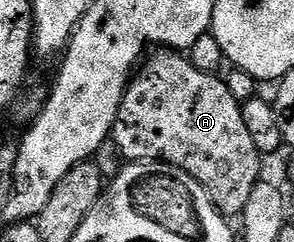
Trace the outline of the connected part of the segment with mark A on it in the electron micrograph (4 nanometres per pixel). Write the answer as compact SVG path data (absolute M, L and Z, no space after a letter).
M156 50L153 52L156 53L154 53L152 57L149 55L147 59L139 65L138 71L133 75L127 90L124 91L122 106L118 106L118 118L114 122L112 135L110 137L111 143L113 145L116 143L117 150L115 149L115 151L119 153L121 157L124 155L125 157L123 159L125 161L133 164L169 164L170 166L174 166L177 173L189 176L198 181L206 190L210 202L219 210L221 216L225 218L233 218L232 216L236 216L236 218L243 217L244 211L246 210L246 201L250 198L250 190L254 190L254 186L261 183L262 180L262 176L260 176L262 157L260 151L254 146L254 141L250 139L250 134L246 130L246 122L242 122L241 101L236 100L234 94L230 94L227 79L210 72L198 70L188 61L187 55L181 54L176 50Z

